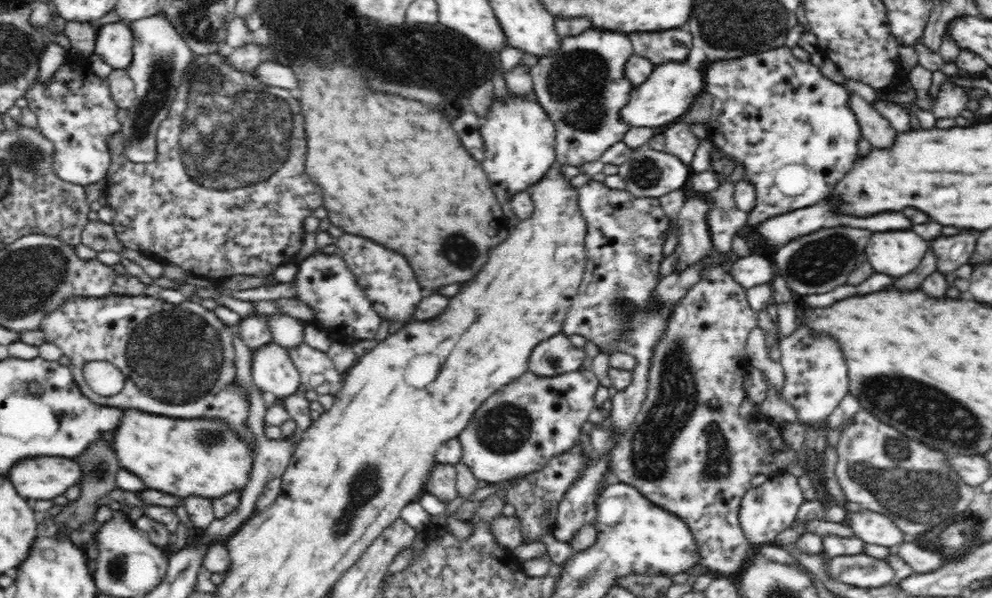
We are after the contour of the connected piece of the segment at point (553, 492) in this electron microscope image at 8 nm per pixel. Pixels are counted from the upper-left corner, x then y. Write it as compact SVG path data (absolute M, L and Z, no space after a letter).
M577 443L568 452L550 458L542 470L521 475L521 479L514 484L509 484L504 490L507 503L515 509L515 517L522 524L522 537L524 544L538 542L541 538L554 530L558 504L561 504L568 488L576 481L590 457L582 455L582 449Z

